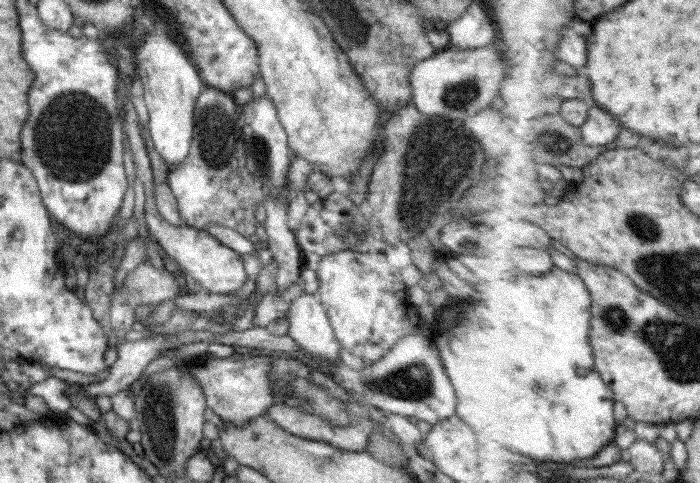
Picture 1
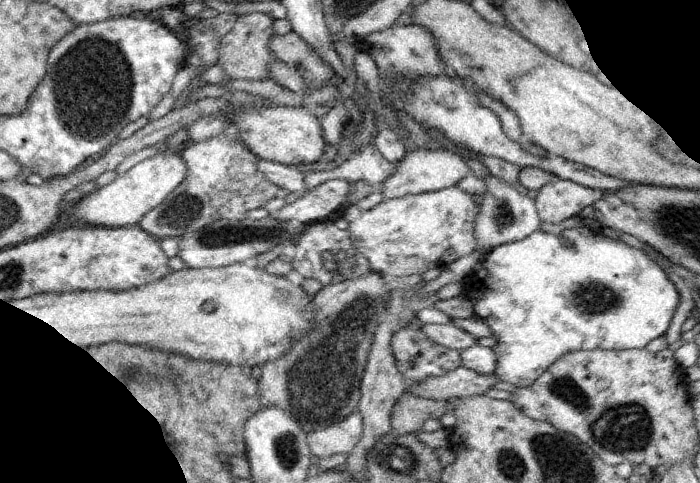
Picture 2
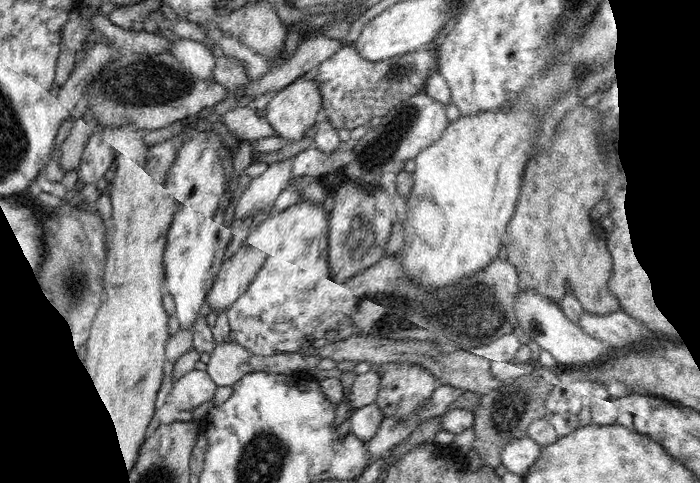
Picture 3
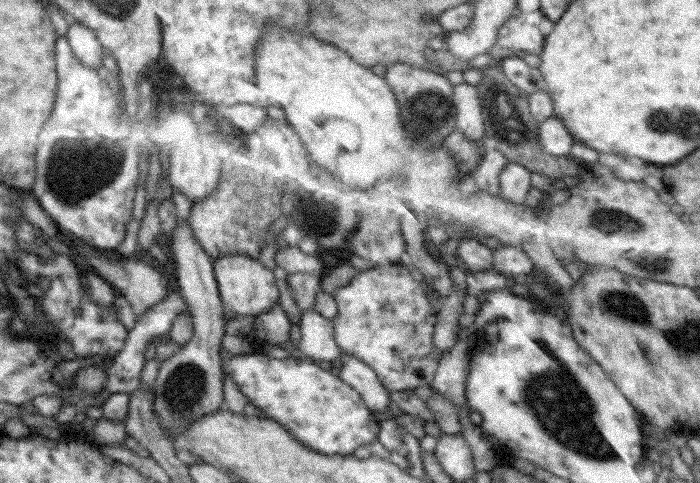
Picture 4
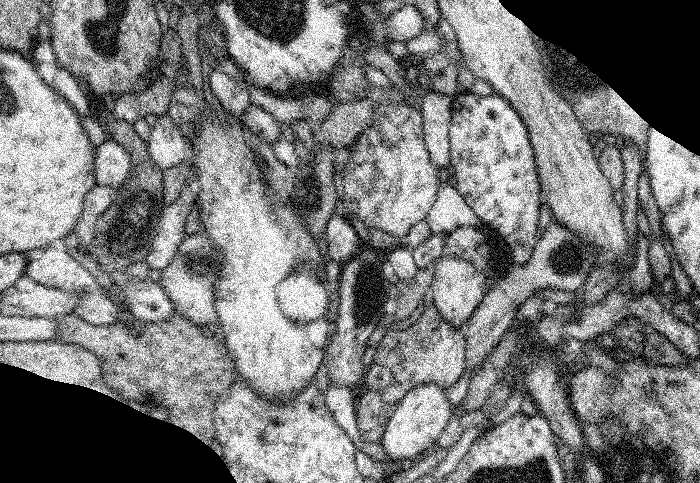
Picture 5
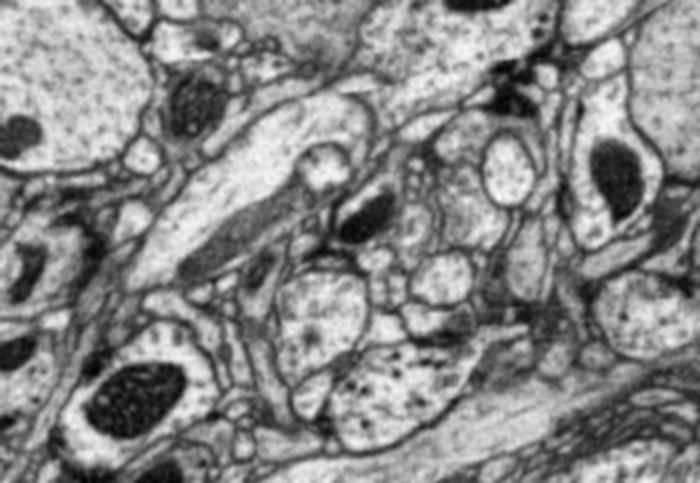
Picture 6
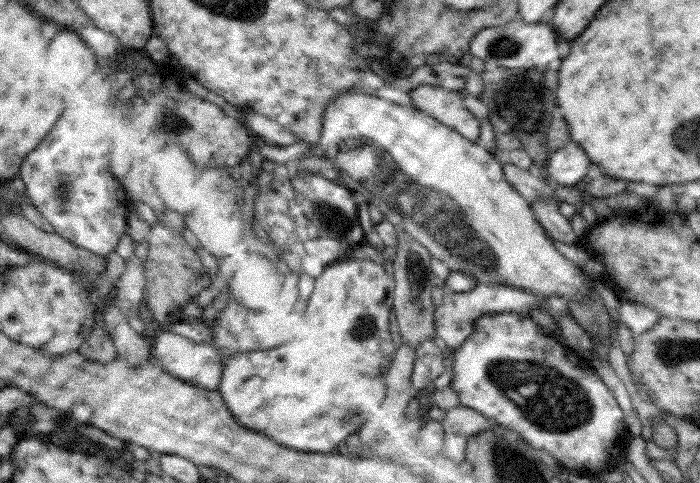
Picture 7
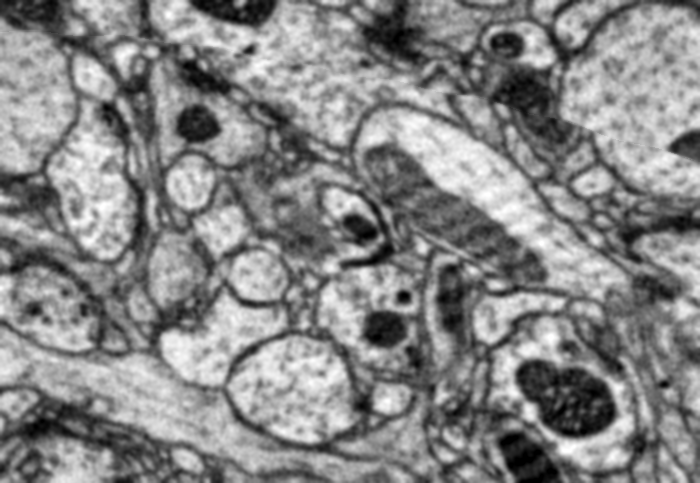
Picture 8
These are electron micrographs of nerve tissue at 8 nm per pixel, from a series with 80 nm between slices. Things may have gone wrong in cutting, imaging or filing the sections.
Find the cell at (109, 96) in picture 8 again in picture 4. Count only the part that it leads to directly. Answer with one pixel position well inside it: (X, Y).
(89, 50)

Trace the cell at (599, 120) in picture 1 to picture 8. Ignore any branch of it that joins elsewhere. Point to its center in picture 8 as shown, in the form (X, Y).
(599, 180)

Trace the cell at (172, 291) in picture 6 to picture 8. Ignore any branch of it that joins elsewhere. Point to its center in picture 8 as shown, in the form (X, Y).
(493, 318)

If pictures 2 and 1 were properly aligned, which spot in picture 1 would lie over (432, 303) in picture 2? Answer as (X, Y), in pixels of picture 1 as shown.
(440, 276)

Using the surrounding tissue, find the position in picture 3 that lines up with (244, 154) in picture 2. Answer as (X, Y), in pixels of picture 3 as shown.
(330, 88)

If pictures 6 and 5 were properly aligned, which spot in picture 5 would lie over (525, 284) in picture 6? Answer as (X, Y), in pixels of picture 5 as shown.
(515, 337)

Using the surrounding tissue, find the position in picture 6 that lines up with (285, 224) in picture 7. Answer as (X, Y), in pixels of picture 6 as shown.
(405, 234)

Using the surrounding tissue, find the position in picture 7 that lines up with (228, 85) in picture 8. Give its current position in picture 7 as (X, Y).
(201, 80)

